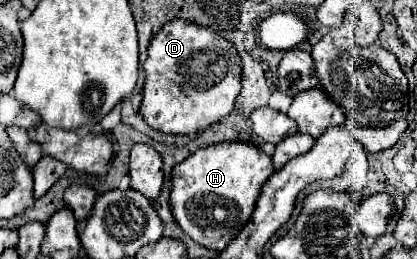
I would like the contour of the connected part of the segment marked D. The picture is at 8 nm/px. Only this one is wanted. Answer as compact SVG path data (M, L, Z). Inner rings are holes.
M184 19L168 21L154 35L154 39L148 45L148 59L144 63L144 71L146 71L146 83L142 91L144 97L140 113L152 129L166 135L196 135L204 127L222 121L232 113L234 101L240 93L242 65L234 45L226 39L220 39L220 35L212 33L212 29L192 25L190 21Z

